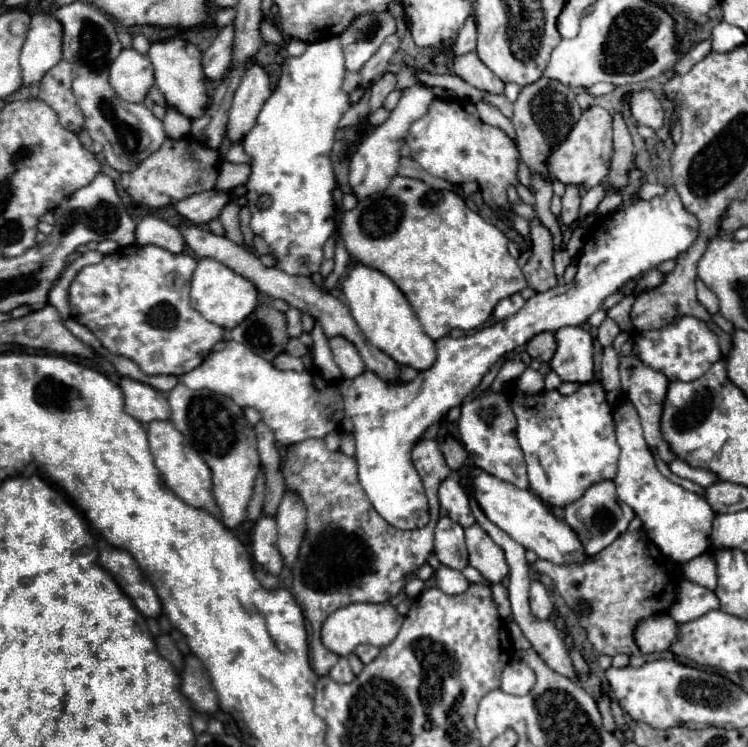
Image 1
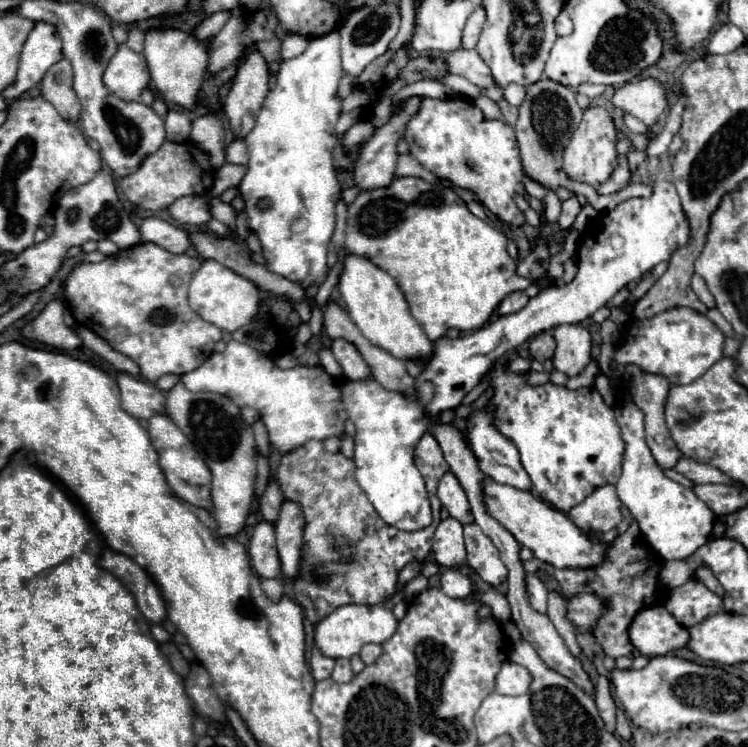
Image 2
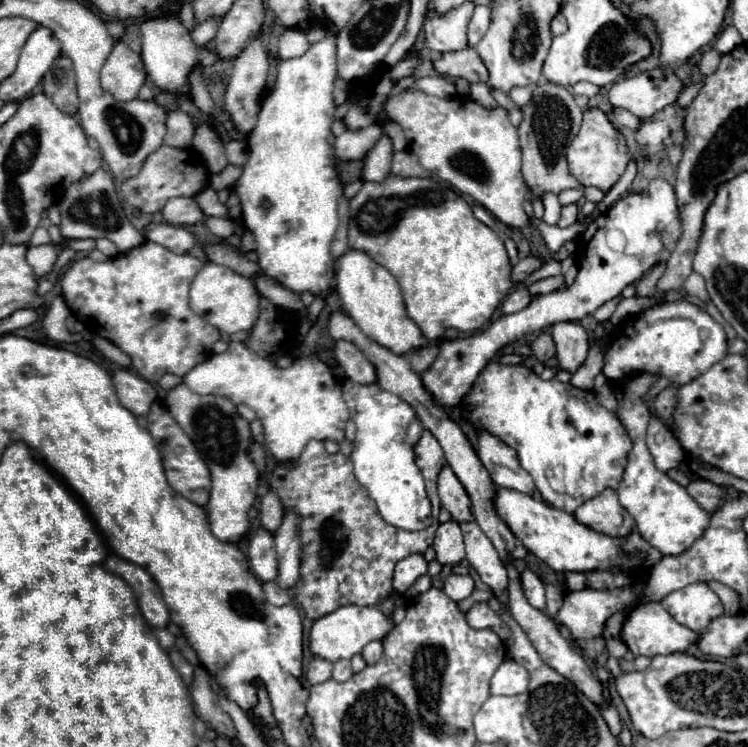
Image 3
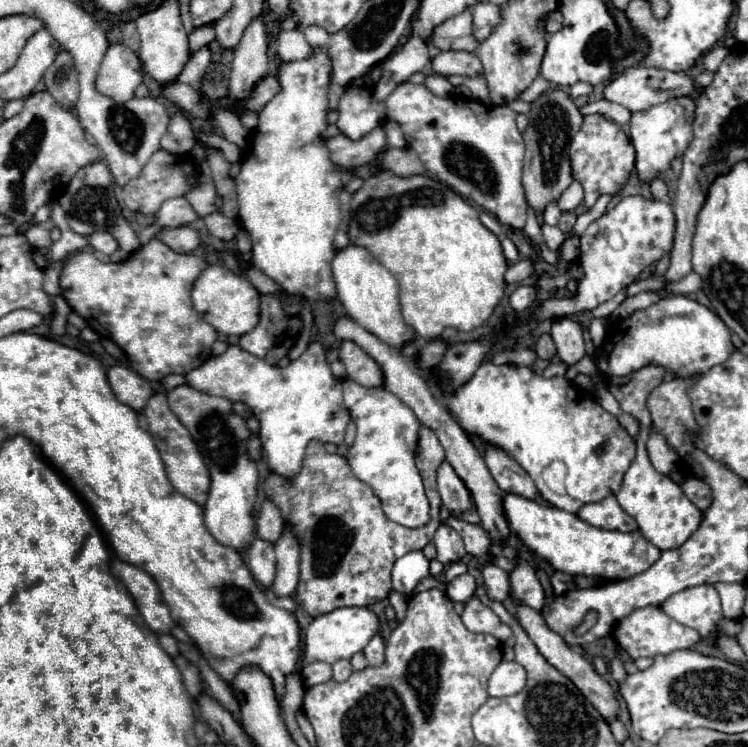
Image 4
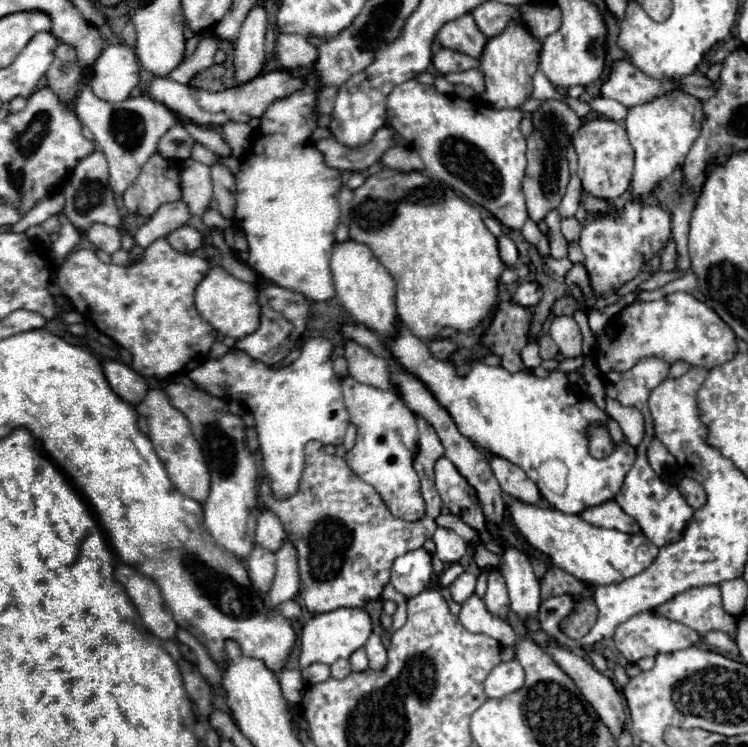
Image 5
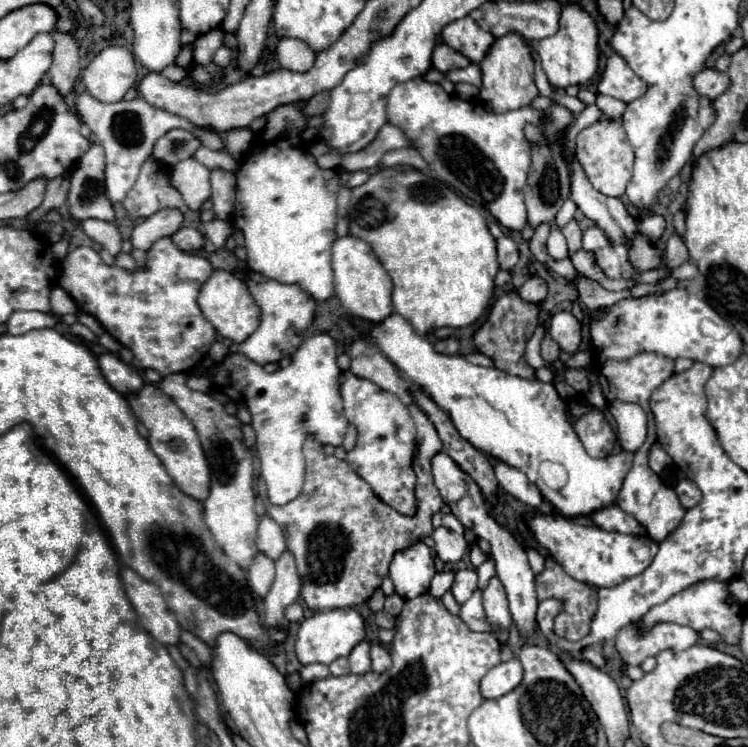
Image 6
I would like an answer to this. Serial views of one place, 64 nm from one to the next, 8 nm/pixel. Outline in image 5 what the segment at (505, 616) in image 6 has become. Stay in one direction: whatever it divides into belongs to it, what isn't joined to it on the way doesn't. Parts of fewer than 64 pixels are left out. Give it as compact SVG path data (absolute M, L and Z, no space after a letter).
M496 568L490 570L490 574L488 574L488 592L486 592L484 602L486 602L486 608L492 614L496 614L500 618L506 618L508 606L510 606L510 602L508 602L508 590L506 590L504 576Z

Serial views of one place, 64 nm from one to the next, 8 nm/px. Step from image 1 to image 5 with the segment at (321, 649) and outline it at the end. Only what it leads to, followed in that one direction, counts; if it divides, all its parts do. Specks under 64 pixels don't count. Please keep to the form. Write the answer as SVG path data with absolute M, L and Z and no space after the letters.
M310 664L304 672L302 672L304 680L308 684L318 684L330 678L330 666L328 664Z

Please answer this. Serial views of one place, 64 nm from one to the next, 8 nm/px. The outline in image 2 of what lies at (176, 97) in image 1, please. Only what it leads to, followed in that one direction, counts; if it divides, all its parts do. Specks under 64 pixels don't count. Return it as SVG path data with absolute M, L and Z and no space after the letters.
M150 30L146 32L144 56L148 60L152 82L166 102L178 104L184 110L194 110L198 106L198 92L202 88L208 52L202 44L198 44L192 36L180 30Z

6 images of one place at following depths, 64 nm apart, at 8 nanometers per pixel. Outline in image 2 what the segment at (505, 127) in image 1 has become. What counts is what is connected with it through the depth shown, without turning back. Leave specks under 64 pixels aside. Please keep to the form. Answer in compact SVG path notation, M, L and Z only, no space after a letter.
M480 96L478 100L474 100L474 104L482 110L484 118L488 118L488 120L502 120L502 122L506 122L506 120L504 120L504 116L502 116L502 112L500 112L500 108L498 108L498 104L496 104L494 100L490 100L488 96Z

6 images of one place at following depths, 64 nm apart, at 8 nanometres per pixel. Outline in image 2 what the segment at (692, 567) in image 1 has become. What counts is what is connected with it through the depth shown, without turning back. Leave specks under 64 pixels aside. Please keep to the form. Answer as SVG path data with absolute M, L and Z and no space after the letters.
M698 566L696 570L694 570L694 578L698 580L698 582L702 582L704 586L708 586L712 592L716 592L718 596L724 596L724 590L720 588L720 582L714 578L714 574L712 574L712 570L708 568L708 566Z

